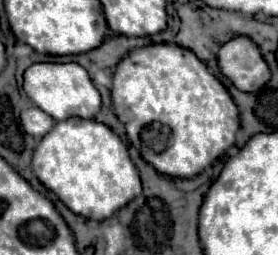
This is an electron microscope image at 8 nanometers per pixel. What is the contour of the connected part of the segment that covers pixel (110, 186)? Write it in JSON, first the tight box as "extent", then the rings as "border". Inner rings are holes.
{"extent":[32,117,142,221],"border":[[[72,117],[54,125],[32,155],[32,171],[72,213],[102,221],[142,193],[138,169],[134,167],[120,137],[94,119]]]}

